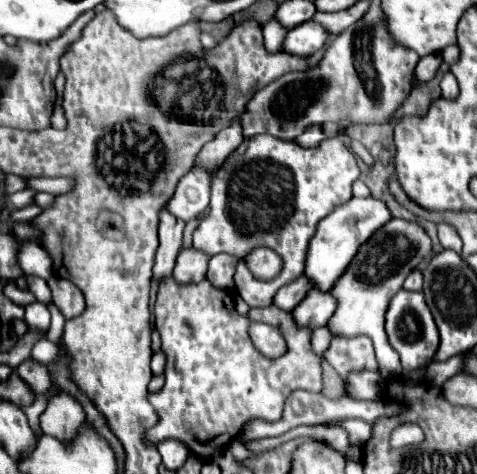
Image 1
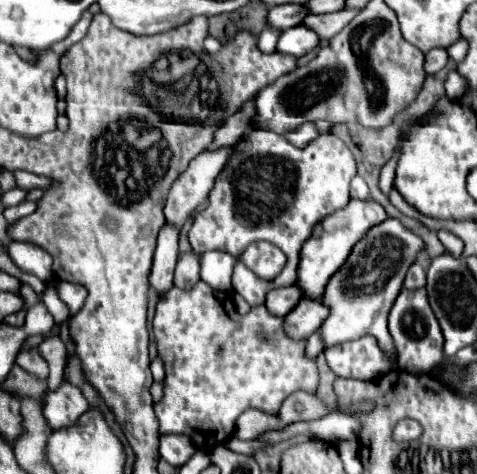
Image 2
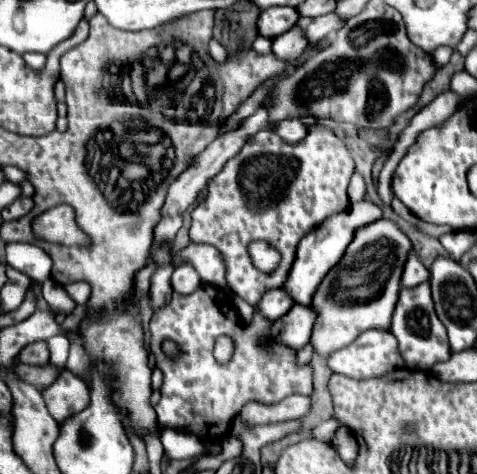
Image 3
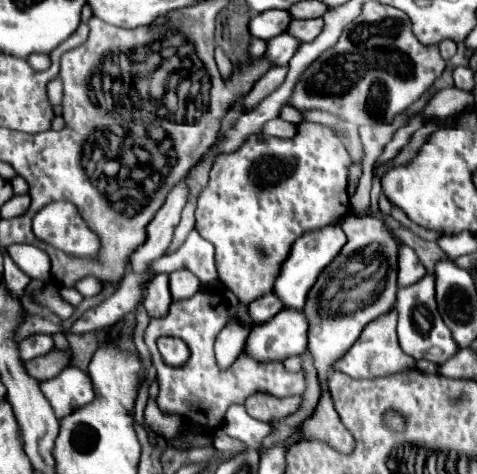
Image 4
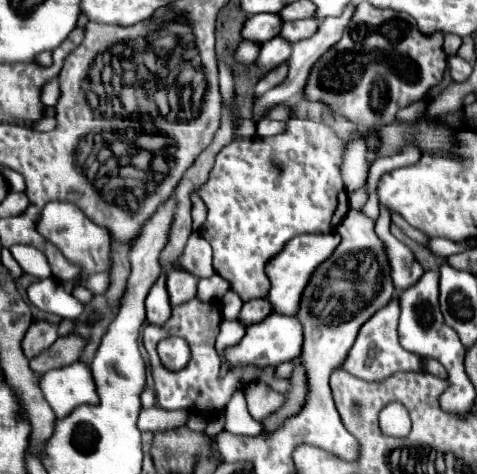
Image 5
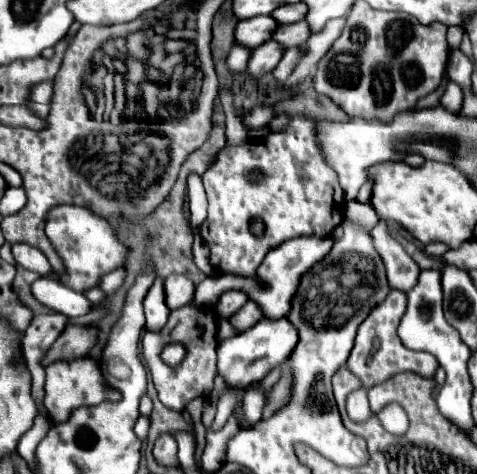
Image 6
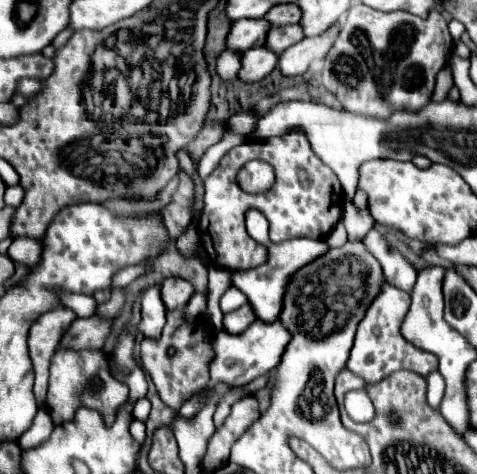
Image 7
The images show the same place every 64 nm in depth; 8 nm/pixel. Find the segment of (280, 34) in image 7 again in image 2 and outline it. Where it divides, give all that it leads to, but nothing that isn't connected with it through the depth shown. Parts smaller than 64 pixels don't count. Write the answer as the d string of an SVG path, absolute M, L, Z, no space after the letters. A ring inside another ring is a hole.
M340 10L340 12L332 12L332 14L308 14L304 18L304 24L308 28L314 28L314 32L320 36L322 42L330 40L332 36L336 36L354 16L358 14L358 10Z

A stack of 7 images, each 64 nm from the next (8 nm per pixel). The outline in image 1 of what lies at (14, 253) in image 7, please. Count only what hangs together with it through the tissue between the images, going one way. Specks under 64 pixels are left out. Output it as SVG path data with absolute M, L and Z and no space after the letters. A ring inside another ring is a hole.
M20 242L18 264L26 276L32 274L32 276L40 276L44 280L48 280L48 276L52 276L52 258L36 242Z

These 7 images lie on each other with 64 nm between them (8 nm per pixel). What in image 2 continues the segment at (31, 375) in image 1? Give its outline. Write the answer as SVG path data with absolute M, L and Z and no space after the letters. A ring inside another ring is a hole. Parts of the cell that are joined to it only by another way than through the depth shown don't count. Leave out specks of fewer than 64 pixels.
M32 346L32 348L26 348L18 354L16 358L16 364L22 366L24 370L36 374L38 378L46 378L48 376L48 362L44 360L44 356L40 354L38 346Z

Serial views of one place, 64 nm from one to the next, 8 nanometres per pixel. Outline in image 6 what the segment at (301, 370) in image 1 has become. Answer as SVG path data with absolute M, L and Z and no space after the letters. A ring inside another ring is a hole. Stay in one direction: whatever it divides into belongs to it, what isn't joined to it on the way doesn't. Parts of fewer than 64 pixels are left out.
M192 304L172 310L166 326L160 332L144 334L142 354L152 374L160 402L172 410L184 410L192 398L208 394L216 378L216 318L214 318L214 312L210 308L196 308ZM172 342L178 342L186 348L186 356L176 368L164 364L160 358L164 346Z

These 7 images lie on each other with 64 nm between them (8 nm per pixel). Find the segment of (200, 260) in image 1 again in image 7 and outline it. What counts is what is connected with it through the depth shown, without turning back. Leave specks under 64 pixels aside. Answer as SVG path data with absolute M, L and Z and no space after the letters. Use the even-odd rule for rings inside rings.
M178 276L166 278L160 286L160 294L162 294L162 302L166 310L182 310L188 304L192 292L194 292L192 284Z

